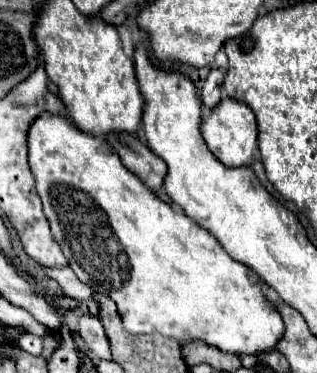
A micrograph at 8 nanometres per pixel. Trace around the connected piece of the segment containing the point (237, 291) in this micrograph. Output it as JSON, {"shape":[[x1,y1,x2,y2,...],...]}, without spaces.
{"shape":[[40,115,30,131,28,131,28,159,30,159,30,169,36,177,36,189,38,195,42,199,44,205,44,215,50,221,52,233,56,243,62,247,64,255,70,257,70,267,72,271,78,275,78,279,86,285,90,285,96,293,104,293,110,295,116,305,118,311,122,315,124,327,130,333,160,333,168,339,176,339,180,343,180,347,194,343,194,341,202,341,210,347,218,347,222,353,232,353,232,355,260,355,260,353,268,353,272,349,276,349,278,339,282,339,284,335,284,321,280,317,280,313,276,311,274,303,270,301,268,295,262,293,260,283,250,279,250,269,238,261,234,261,224,247,220,245,220,241,204,227,200,227,196,221,192,221,188,215,184,215,182,211,174,211,166,201,162,201,152,189,148,189,138,175,134,175,132,171,128,171,122,163,118,153,108,145,108,141,104,137,90,137,86,133,82,133,80,129,76,129,72,123,68,123,66,119,58,117,58,115]]}

